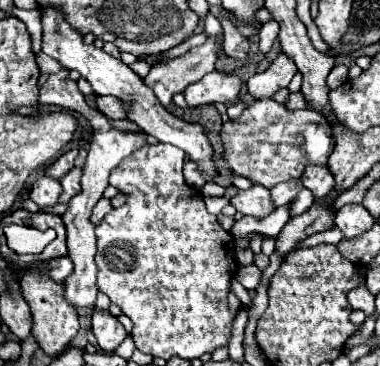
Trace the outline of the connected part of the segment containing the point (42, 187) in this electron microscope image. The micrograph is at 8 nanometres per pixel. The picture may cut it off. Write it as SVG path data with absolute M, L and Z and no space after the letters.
M42 176L34 182L32 190L30 190L30 198L40 206L40 208L48 208L58 204L58 196L62 192L62 186L58 180Z

